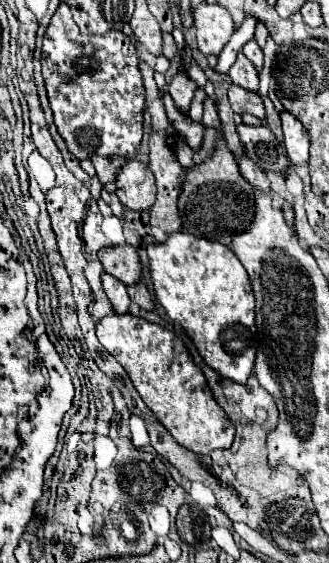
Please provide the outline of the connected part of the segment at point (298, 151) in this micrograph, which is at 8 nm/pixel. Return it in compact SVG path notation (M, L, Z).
M281 111L281 129L283 129L283 145L293 165L301 165L309 161L309 133L301 125L295 115L289 111Z

